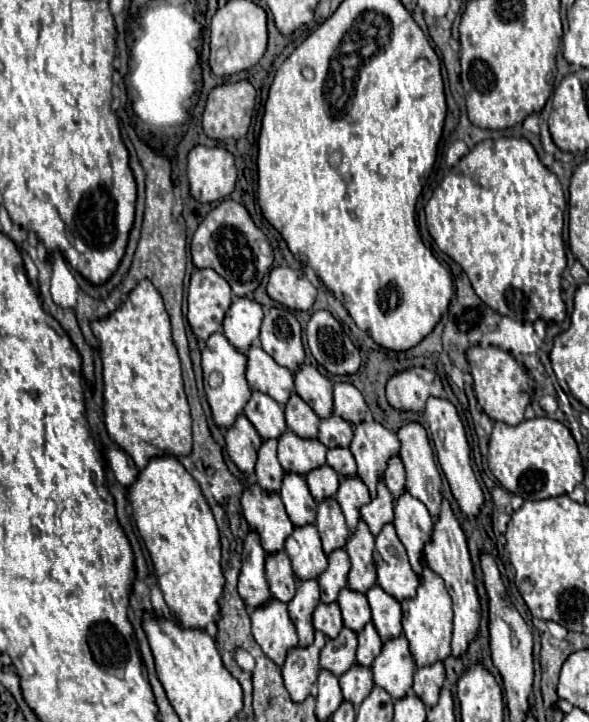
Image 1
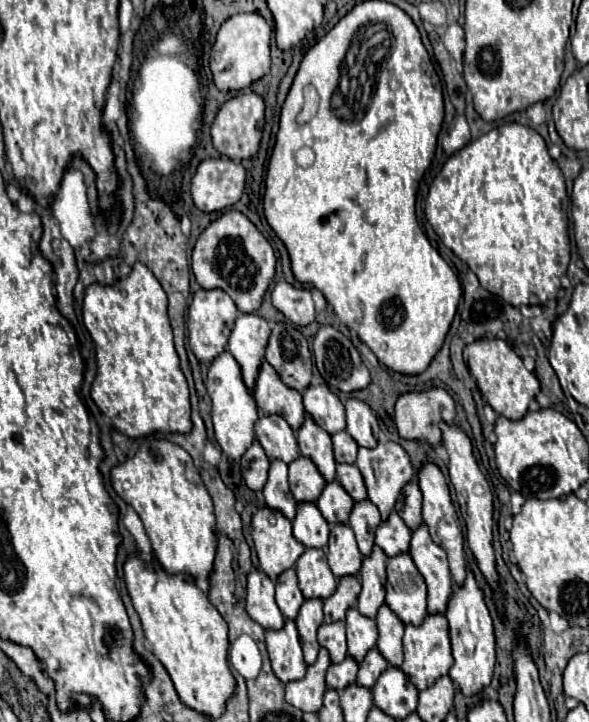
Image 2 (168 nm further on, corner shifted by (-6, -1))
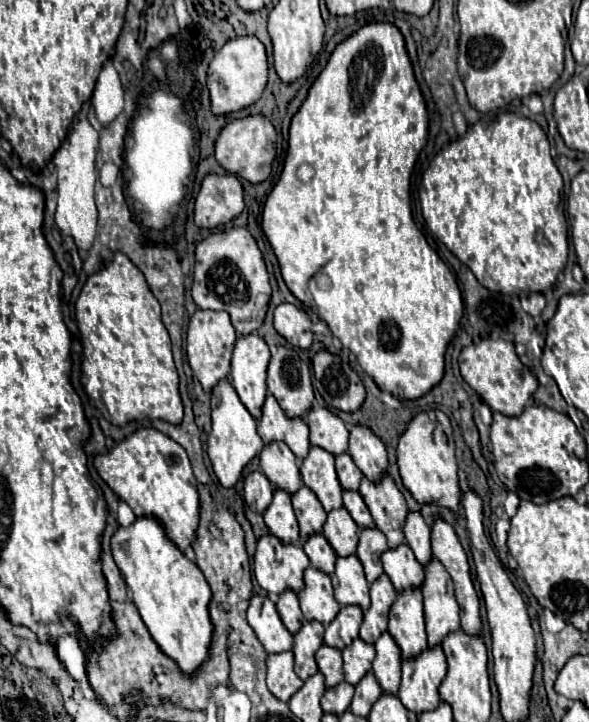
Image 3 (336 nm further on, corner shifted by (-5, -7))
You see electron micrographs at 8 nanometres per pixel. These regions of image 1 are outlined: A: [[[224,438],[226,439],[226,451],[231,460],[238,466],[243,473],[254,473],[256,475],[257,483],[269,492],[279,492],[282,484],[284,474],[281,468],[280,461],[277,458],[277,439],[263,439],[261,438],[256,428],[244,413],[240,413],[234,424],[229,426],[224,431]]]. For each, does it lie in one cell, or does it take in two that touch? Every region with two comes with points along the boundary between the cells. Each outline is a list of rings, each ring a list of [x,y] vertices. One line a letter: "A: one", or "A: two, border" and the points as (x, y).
A: two, border (263, 439), (256, 453), (253, 471)

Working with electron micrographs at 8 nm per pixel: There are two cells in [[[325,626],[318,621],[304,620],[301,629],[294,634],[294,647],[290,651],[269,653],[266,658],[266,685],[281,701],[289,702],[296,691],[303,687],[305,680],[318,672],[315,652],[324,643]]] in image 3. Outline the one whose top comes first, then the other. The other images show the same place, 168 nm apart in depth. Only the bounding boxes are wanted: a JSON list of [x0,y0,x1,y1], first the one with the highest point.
[[294,620,325,682],[266,650,304,703]]

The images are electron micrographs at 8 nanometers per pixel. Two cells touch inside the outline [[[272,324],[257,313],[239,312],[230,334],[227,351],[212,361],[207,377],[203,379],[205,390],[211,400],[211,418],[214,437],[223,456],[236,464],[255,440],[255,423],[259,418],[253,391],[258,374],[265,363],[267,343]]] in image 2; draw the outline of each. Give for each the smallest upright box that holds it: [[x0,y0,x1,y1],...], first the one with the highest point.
[[227,312,272,394],[203,351,259,464]]

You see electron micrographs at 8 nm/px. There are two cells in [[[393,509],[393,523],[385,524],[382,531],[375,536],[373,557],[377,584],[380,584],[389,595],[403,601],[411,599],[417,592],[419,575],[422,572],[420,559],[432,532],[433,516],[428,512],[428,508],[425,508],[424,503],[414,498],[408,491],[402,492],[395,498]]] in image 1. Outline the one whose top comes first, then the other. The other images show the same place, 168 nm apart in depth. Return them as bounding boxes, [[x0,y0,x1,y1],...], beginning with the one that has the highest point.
[[393,491,433,575],[373,523,419,601]]

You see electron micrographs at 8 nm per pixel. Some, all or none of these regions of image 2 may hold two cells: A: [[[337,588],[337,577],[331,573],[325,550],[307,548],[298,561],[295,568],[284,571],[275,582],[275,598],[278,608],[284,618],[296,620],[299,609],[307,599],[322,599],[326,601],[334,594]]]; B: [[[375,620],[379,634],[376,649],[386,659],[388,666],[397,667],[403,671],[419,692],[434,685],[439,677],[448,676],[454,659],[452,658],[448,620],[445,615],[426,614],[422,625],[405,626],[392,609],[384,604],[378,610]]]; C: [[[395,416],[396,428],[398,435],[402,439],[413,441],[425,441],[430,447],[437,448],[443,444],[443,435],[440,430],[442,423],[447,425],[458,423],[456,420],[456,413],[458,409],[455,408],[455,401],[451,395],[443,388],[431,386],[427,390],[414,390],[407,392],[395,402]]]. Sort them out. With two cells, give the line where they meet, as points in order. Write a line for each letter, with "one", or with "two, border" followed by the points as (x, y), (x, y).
A: two, border (295, 568), (297, 585), (305, 599)
B: two, border (405, 626), (402, 635), (402, 661), (399, 668)
C: one

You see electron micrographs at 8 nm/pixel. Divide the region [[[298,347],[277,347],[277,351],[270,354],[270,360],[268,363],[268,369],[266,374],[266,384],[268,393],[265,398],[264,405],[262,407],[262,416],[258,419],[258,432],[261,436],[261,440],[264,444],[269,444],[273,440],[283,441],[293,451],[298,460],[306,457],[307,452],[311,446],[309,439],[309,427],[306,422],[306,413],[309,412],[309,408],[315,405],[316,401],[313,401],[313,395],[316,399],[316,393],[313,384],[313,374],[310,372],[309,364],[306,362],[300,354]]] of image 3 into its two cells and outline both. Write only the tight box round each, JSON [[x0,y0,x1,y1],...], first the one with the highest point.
[[266,347,316,417],[258,392,311,460]]

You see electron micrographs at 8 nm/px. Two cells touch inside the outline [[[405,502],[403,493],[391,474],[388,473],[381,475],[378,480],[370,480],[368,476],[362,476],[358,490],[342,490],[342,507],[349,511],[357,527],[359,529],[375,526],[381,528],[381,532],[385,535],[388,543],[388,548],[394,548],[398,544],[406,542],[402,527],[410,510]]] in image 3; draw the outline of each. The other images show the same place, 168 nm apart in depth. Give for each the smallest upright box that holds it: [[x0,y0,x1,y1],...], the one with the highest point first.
[[358,473,410,548],[342,490,376,529]]

